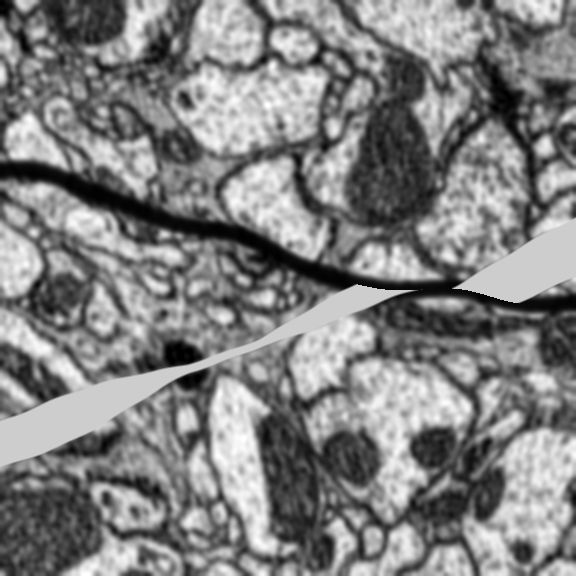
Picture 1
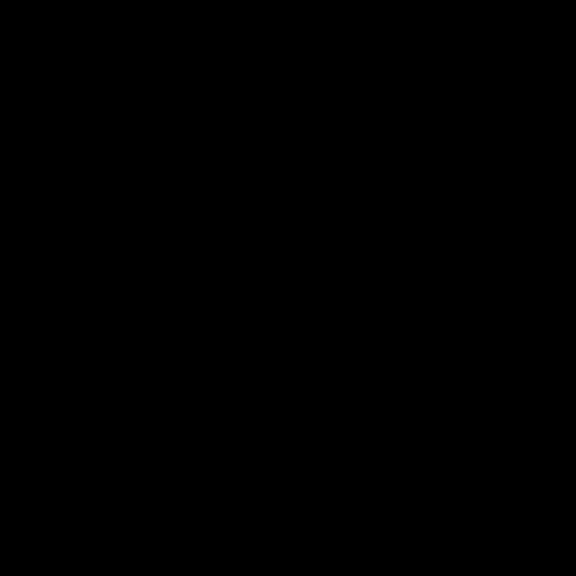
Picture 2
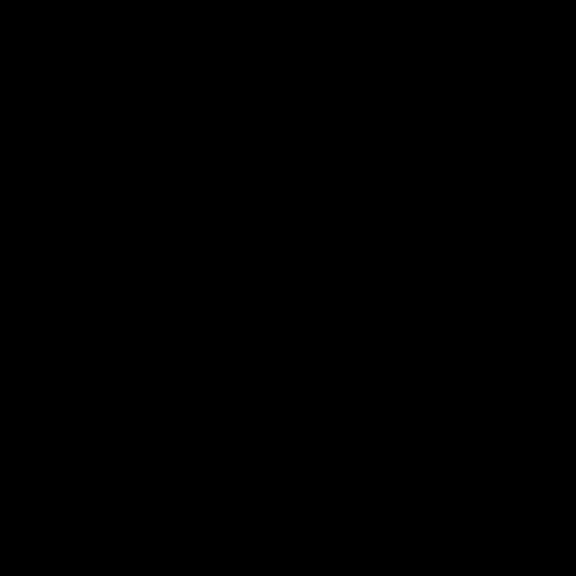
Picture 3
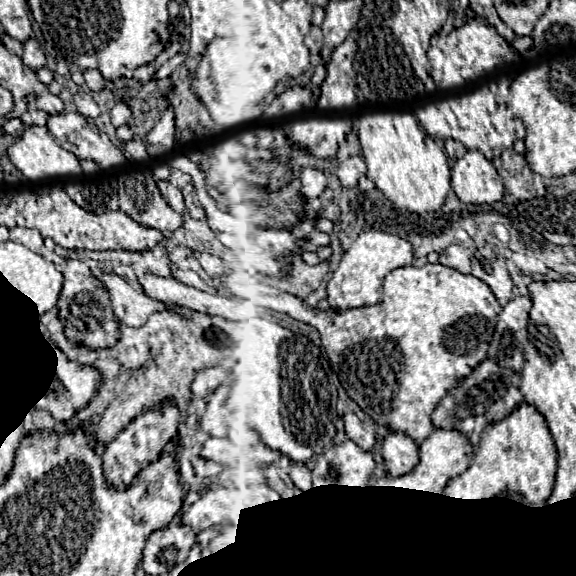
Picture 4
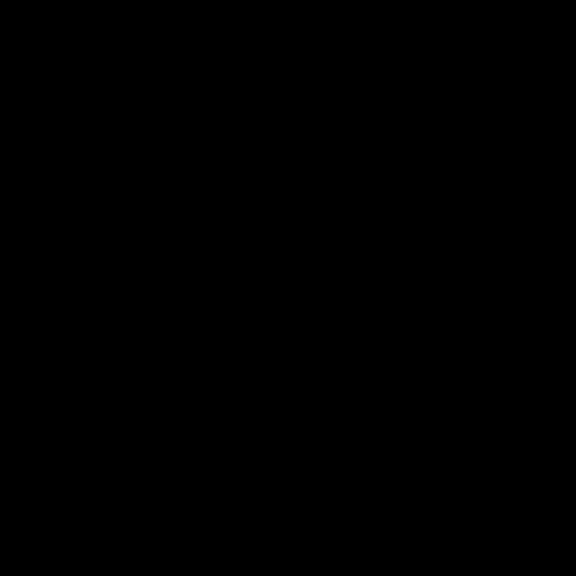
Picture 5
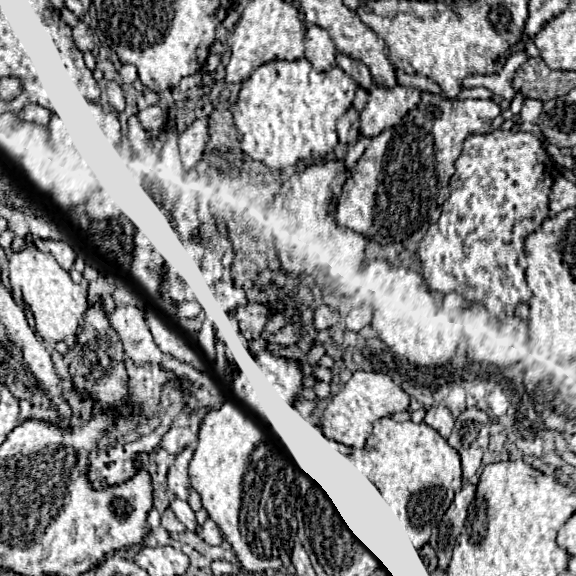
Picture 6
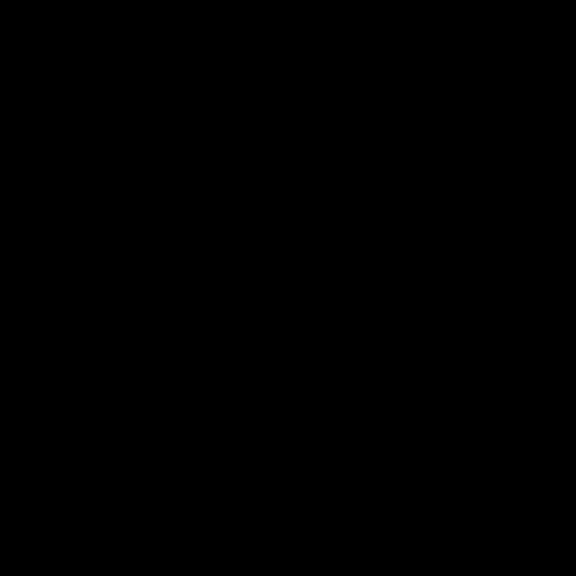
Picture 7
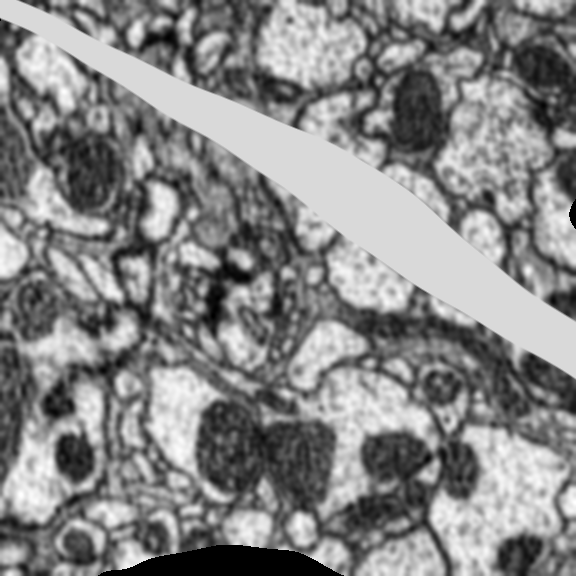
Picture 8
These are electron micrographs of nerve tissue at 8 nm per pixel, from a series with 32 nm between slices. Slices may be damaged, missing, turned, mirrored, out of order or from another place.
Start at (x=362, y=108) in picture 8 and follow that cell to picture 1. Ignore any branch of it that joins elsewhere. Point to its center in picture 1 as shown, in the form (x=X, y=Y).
(x=263, y=198)

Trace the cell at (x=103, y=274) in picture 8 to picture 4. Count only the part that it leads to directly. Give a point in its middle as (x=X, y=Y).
(x=402, y=350)

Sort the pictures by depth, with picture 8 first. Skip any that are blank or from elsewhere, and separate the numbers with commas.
8, 6, 4, 1

